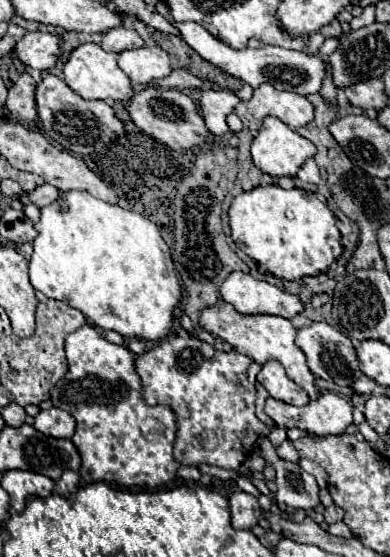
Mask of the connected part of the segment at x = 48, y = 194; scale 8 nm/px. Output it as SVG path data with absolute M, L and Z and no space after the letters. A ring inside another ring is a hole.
M43 184L43 186L39 186L35 192L31 192L31 194L23 194L19 200L21 200L23 204L33 202L33 204L37 204L39 208L43 208L43 206L55 202L59 196L61 196L61 190L57 190L57 188L51 186L51 184Z

